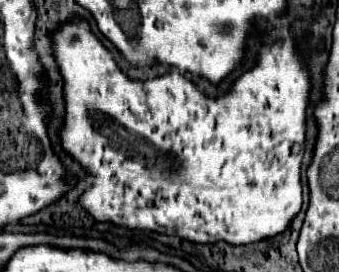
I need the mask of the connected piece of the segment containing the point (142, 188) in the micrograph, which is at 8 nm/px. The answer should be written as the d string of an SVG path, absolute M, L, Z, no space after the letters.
M75 19L73 23L65 23L65 25L61 25L61 27L51 35L51 41L53 41L53 51L55 51L57 65L59 65L59 69L61 69L63 79L65 79L65 89L63 89L63 91L65 91L67 117L65 117L65 127L61 129L61 131L65 131L65 133L61 133L63 149L65 149L67 153L71 153L77 161L81 161L81 165L83 165L85 169L89 169L89 173L95 177L93 183L91 183L91 187L83 193L83 197L81 197L81 205L83 205L83 209L87 209L97 221L113 221L113 223L117 223L117 225L125 225L125 227L129 227L129 229L151 229L151 231L159 231L159 233L165 233L165 235L173 235L173 233L175 233L175 235L179 235L179 237L183 237L183 239L189 239L189 241L193 241L193 243L217 243L217 241L227 241L227 243L231 243L231 245L247 245L247 243L255 243L255 241L261 241L261 239L265 239L265 237L273 237L273 235L285 231L287 225L289 225L289 221L301 211L301 205L303 205L301 161L303 161L303 147L305 147L305 109L307 109L307 101L309 101L311 81L309 81L309 71L301 65L301 55L295 51L295 45L293 45L291 39L285 39L283 43L277 43L277 45L271 45L271 47L261 47L261 49L259 49L259 61L257 61L257 65L255 65L253 69L245 71L245 73L233 83L231 91L229 91L227 95L219 97L219 99L211 99L211 97L207 97L203 91L197 89L195 83L191 83L187 77L183 77L183 75L177 73L177 71L171 71L171 73L167 73L167 75L163 75L163 77L157 77L157 79L151 79L151 81L145 81L145 83L127 79L127 77L121 73L121 69L117 67L117 63L113 61L113 55L111 55L111 61L107 61L107 49L95 49L95 51L93 51L93 41L99 41L99 39L89 31L89 25L87 25L85 21L81 21L81 19Z

